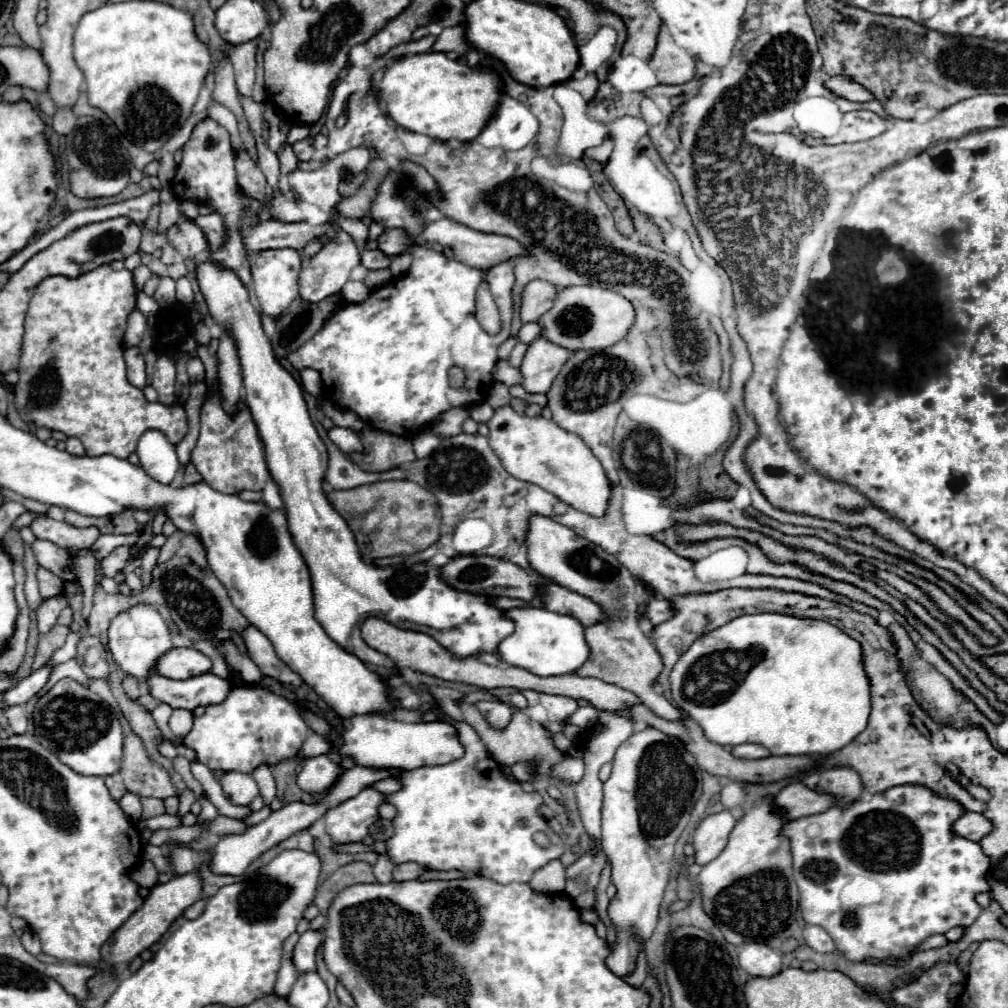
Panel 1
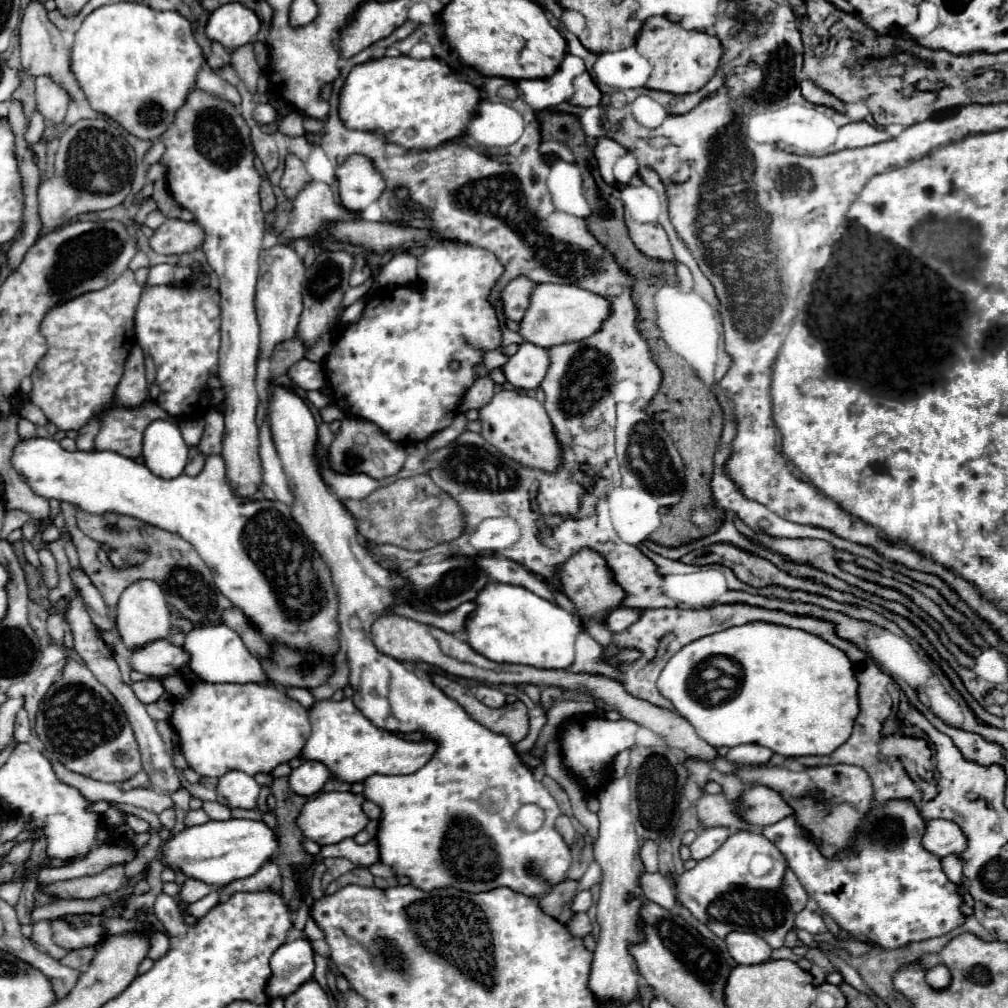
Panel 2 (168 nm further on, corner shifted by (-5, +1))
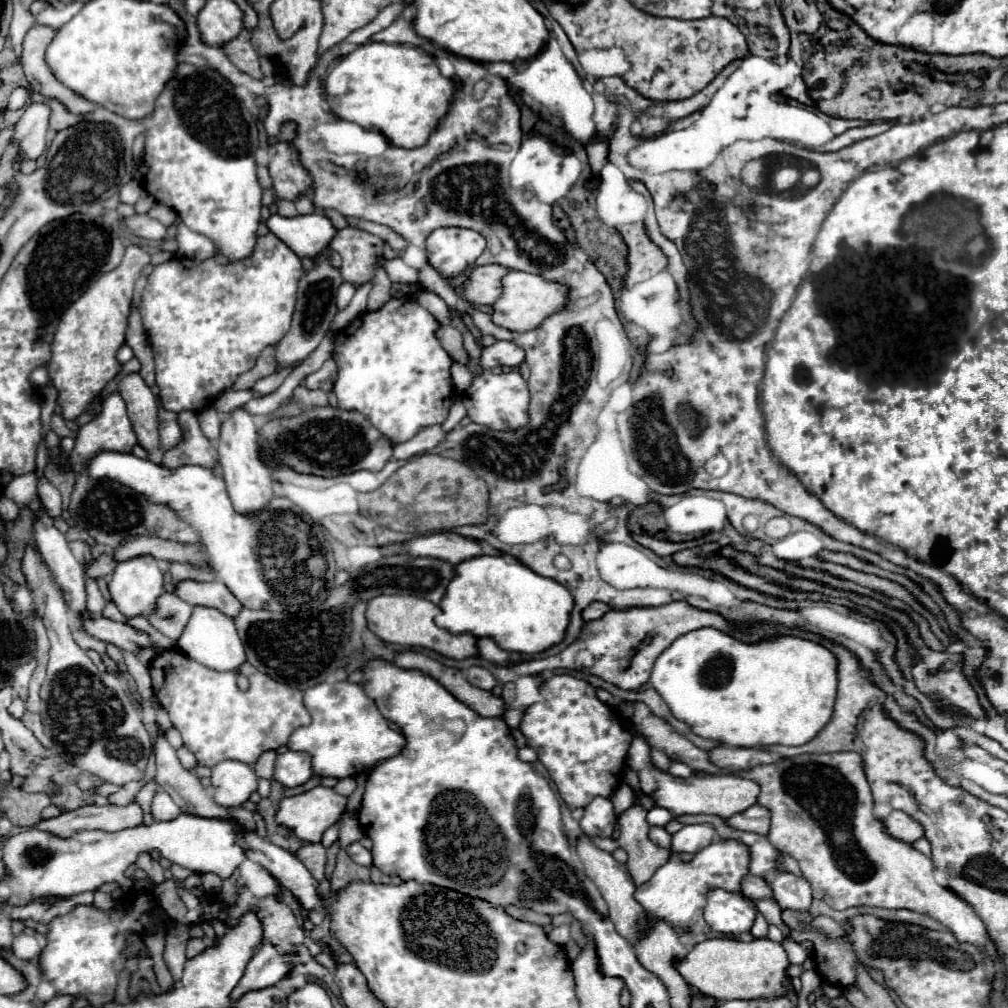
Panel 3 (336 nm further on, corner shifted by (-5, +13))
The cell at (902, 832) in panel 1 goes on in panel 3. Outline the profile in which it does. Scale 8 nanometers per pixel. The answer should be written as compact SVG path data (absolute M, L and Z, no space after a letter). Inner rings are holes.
M751 806L749 810L743 810L741 814L727 818L727 824L737 828L737 830L745 830L745 832L767 834L767 830L769 830L769 810L763 808L763 806Z

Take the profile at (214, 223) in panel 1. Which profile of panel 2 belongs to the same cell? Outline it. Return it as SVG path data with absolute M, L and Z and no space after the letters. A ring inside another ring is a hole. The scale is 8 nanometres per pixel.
M167 218L149 240L157 254L187 254L201 250L205 234L197 222Z

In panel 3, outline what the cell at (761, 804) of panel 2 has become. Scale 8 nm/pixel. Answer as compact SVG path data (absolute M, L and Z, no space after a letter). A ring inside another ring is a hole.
M637 736L629 748L627 764L639 774L641 790L653 798L655 806L667 808L673 816L683 814L713 814L719 818L729 818L747 810L749 806L757 804L759 786L747 778L721 774L721 776L689 776L689 778L675 778L663 770L657 770L651 762L651 748Z

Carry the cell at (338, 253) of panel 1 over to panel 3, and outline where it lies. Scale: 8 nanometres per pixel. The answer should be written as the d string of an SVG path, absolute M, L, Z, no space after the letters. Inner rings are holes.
M323 260L309 274L303 274L303 278L299 280L297 306L295 306L291 328L281 338L281 342L277 344L277 370L289 368L295 362L305 360L319 346L319 342L323 340L323 336L331 328L331 322L333 322L335 314L337 314L335 296L337 296L339 286L341 286L341 272L337 268L333 268L329 264L329 260Z

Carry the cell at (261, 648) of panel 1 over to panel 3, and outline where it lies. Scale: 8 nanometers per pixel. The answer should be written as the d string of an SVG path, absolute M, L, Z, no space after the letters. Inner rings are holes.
M185 580L185 582L177 582L175 590L173 590L181 600L189 602L189 604L201 604L201 606L211 606L221 610L227 616L237 616L241 610L241 602L227 590L225 584L221 582L193 582L193 580Z

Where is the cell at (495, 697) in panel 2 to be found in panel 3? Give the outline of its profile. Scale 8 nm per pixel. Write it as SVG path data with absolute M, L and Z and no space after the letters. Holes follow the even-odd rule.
M471 666L471 668L467 668L467 680L469 680L473 686L481 688L481 690L493 690L495 684L497 684L497 680L491 676L491 672L485 670L485 668L481 668L481 666Z

